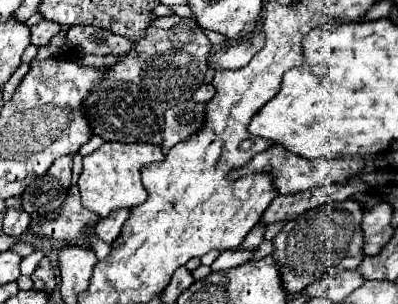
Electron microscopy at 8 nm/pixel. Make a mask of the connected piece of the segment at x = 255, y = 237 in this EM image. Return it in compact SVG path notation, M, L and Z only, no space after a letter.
M260 221L256 224L246 236L244 242L239 246L243 249L254 249L258 248L260 243L264 240L263 236L265 233L266 226Z

